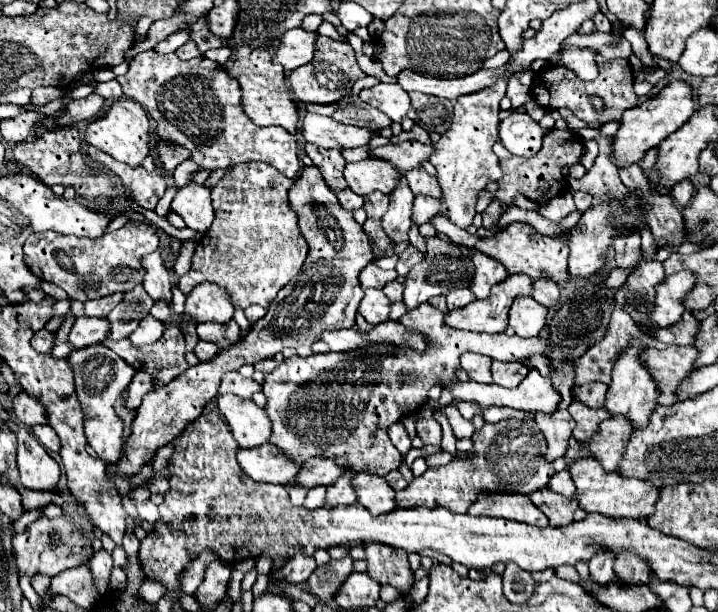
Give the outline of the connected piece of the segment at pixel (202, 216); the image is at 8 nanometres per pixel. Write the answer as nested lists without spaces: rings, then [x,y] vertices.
[[[190,182],[188,186],[184,186],[176,192],[170,210],[176,212],[186,222],[188,228],[194,228],[202,234],[208,232],[208,228],[214,220],[210,188],[204,184]]]

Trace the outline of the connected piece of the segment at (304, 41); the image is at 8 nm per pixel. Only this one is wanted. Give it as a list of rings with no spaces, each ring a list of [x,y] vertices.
[[[292,28],[284,32],[280,38],[280,46],[272,56],[274,64],[284,66],[284,70],[294,70],[298,66],[304,66],[314,56],[314,42],[316,32],[306,32],[302,28]]]

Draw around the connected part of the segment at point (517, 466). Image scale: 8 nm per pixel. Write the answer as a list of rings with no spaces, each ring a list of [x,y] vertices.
[[[506,418],[496,424],[484,424],[484,456],[474,454],[474,458],[468,460],[468,468],[464,468],[464,462],[457,458],[444,468],[429,467],[420,478],[414,478],[408,484],[408,488],[396,494],[396,506],[398,508],[442,506],[442,508],[448,508],[450,512],[466,514],[470,504],[478,500],[480,492],[530,494],[534,490],[542,490],[556,474],[554,466],[548,464],[548,460],[544,460],[546,450],[548,450],[546,438],[538,430],[532,418],[526,418],[526,420]]]

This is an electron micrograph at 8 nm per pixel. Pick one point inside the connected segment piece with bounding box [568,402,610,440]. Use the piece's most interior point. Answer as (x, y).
(587, 420)

